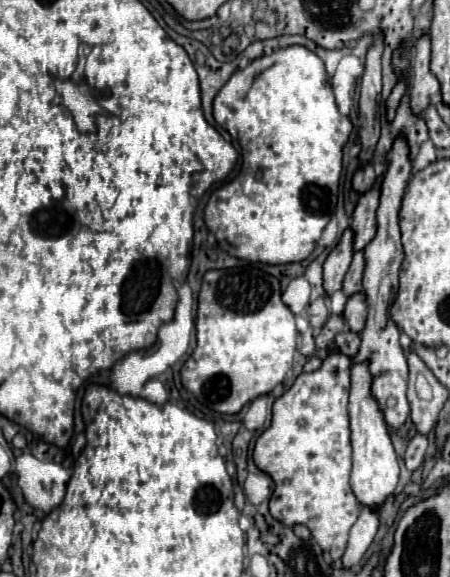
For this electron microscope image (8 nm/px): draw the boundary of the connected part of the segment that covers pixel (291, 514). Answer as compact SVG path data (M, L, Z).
M339 350L329 352L321 368L311 374L301 374L293 386L275 400L271 426L257 438L253 448L255 466L269 474L275 482L273 494L269 498L269 512L275 520L285 526L305 524L311 530L311 536L317 540L321 550L329 552L335 560L343 556L349 528L355 524L361 504L355 498L349 486L351 472L351 444L349 444L349 414L347 414L347 396L349 396L349 366L351 360Z

